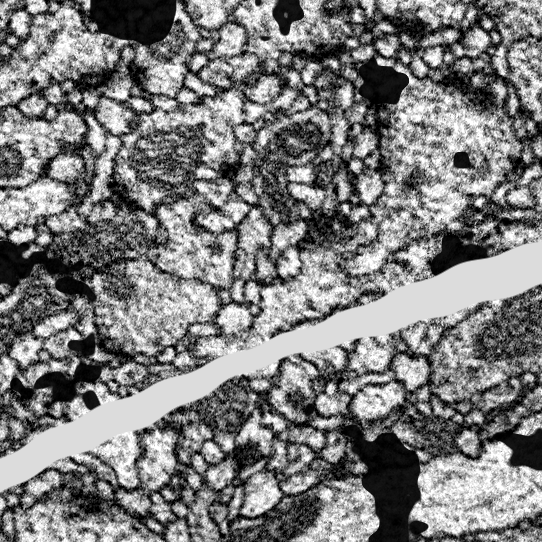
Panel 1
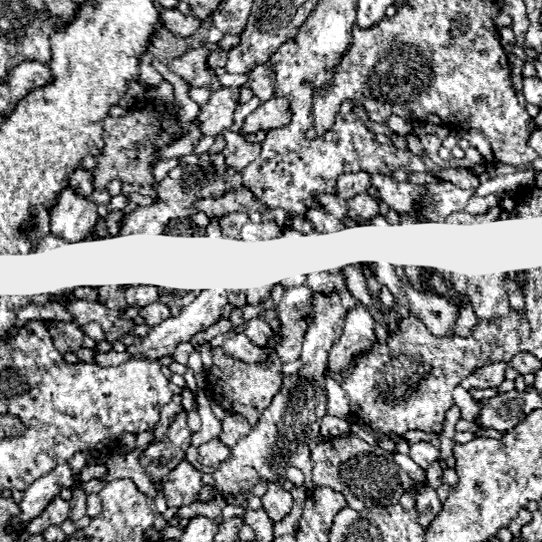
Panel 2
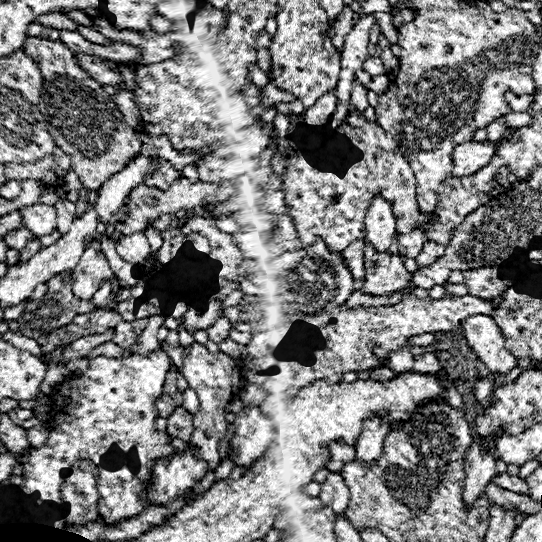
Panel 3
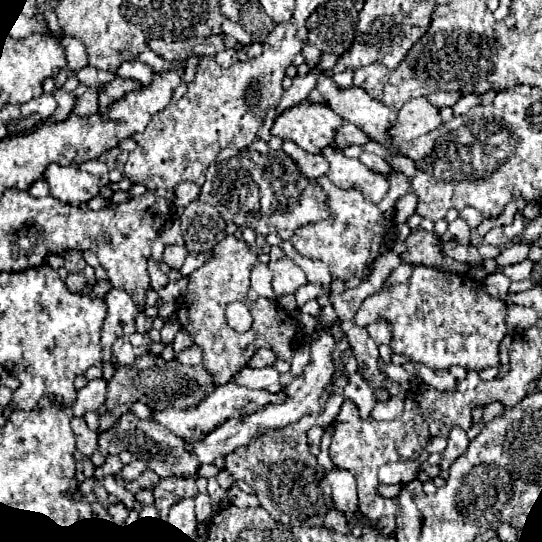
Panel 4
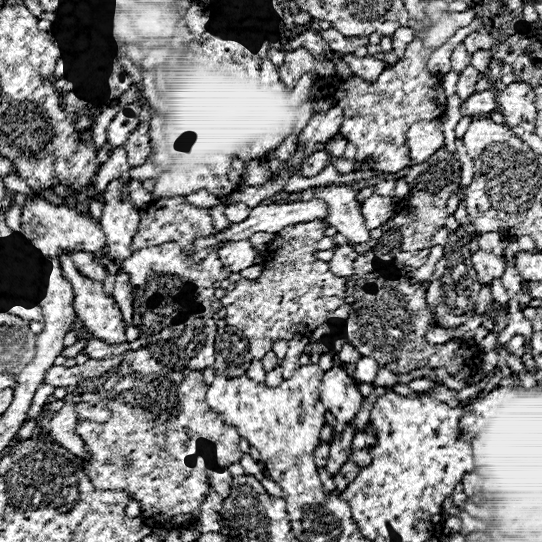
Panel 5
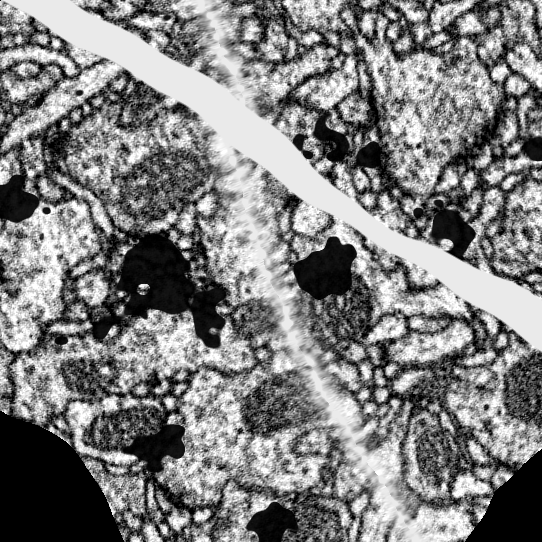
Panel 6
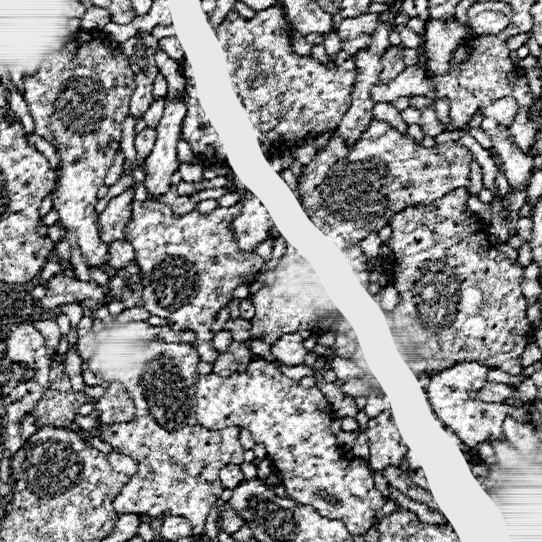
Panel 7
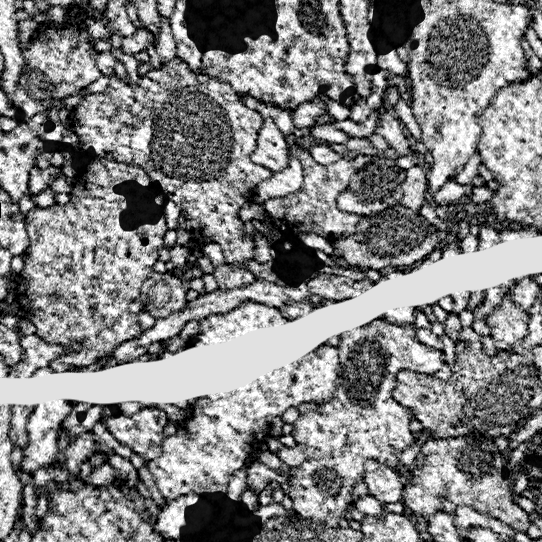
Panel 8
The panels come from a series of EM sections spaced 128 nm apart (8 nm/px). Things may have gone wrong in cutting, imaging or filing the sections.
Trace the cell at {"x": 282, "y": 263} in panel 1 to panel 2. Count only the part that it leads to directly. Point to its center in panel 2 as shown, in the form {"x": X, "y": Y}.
{"x": 337, "y": 206}

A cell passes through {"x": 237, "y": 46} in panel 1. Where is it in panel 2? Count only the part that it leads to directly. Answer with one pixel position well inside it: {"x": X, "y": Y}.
{"x": 525, "y": 364}

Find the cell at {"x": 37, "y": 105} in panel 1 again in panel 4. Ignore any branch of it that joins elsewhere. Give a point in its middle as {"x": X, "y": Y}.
{"x": 288, "y": 484}

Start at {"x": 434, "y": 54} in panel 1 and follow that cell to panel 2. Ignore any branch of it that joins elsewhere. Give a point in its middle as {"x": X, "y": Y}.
{"x": 536, "y": 92}

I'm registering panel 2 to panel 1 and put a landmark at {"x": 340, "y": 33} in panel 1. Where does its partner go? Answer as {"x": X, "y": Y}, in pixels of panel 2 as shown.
{"x": 539, "y": 179}

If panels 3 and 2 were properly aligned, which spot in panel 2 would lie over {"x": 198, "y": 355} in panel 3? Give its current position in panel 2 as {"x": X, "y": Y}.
{"x": 139, "y": 331}

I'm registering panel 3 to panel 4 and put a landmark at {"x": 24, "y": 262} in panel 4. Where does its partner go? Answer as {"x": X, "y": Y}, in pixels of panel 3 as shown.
{"x": 148, "y": 459}

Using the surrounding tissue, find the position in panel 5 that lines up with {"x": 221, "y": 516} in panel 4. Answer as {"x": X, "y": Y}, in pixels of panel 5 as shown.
{"x": 488, "y": 226}

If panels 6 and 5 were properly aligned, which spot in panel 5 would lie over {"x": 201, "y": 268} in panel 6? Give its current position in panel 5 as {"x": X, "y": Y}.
{"x": 295, "y": 338}

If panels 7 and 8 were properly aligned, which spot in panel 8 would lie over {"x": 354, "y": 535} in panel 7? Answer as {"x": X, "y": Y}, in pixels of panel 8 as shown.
{"x": 174, "y": 513}

